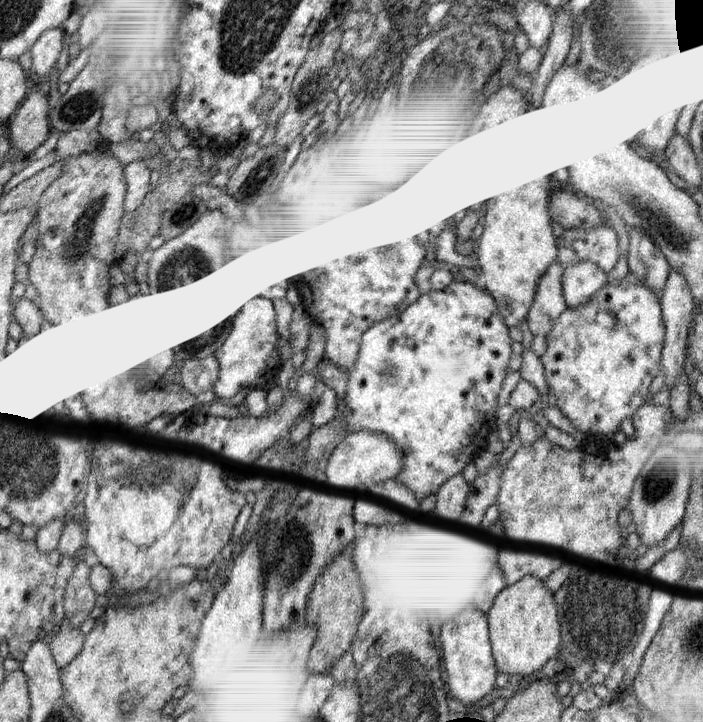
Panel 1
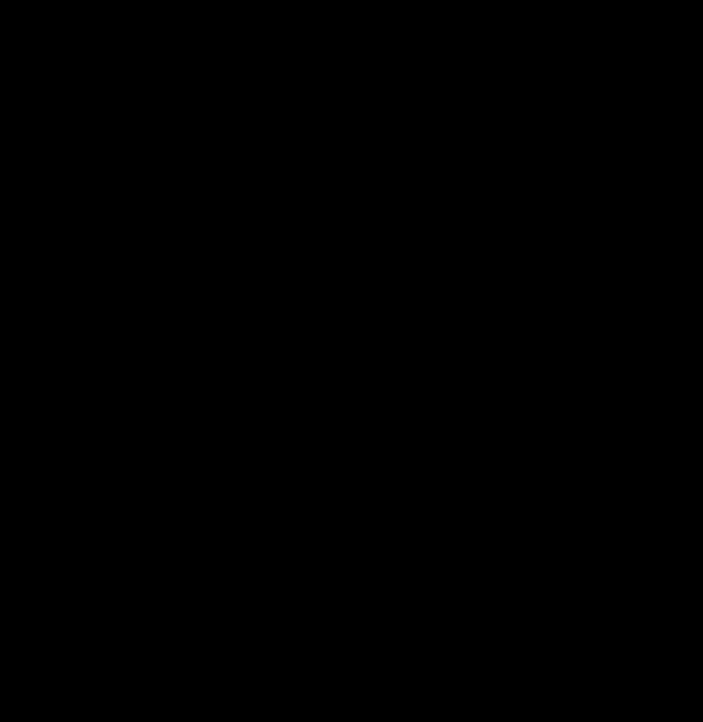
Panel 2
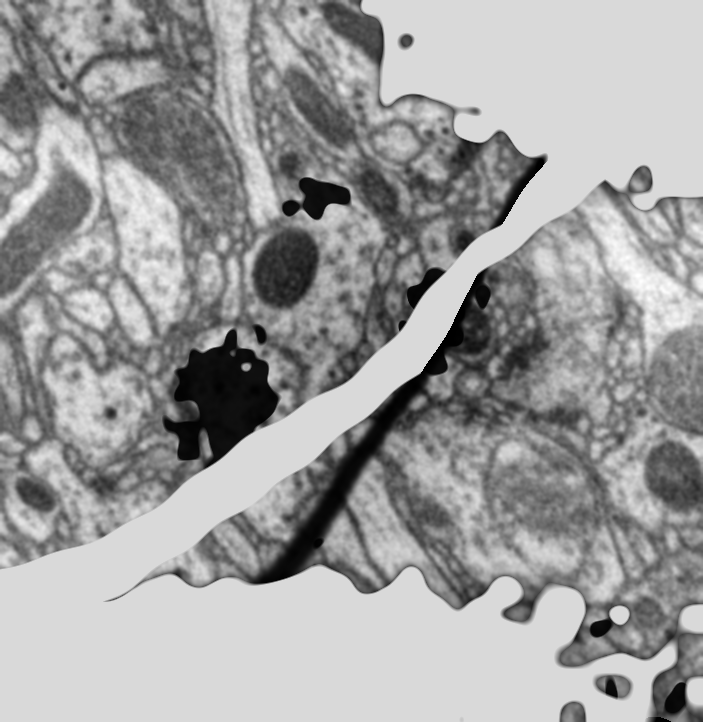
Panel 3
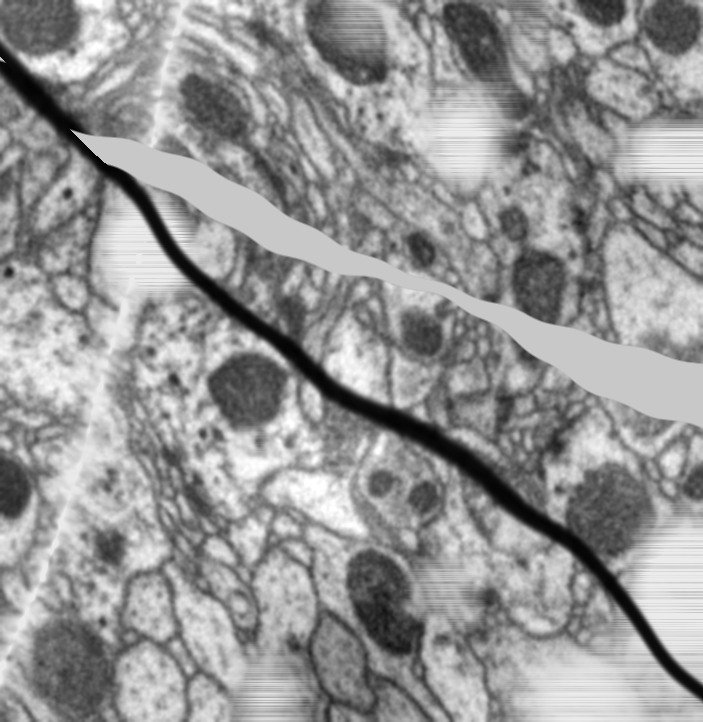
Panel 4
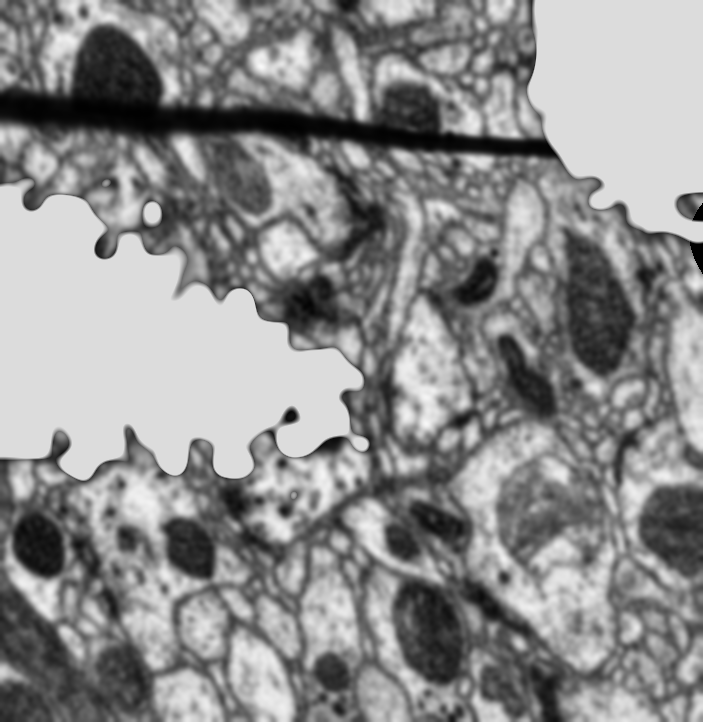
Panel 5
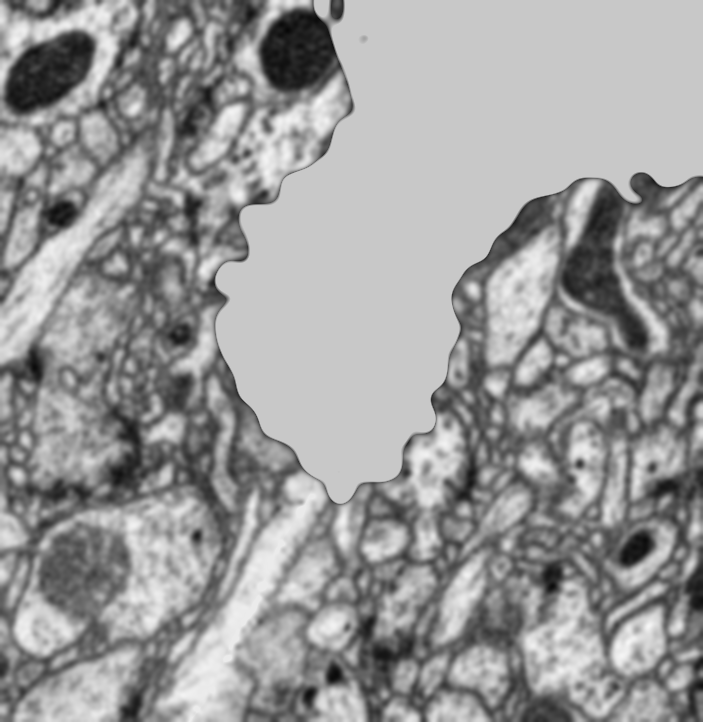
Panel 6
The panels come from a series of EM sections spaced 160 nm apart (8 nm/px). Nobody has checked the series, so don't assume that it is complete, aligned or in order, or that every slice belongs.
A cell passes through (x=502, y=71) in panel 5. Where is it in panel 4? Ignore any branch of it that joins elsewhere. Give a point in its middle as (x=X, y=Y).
(x=444, y=71)

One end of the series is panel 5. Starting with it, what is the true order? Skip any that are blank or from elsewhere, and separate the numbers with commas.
5, 4, 1, 3, 6

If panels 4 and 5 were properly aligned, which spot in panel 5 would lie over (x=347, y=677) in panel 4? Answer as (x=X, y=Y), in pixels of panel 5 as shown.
(x=385, y=699)

